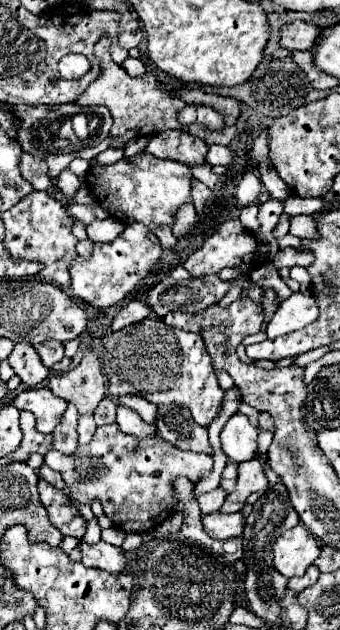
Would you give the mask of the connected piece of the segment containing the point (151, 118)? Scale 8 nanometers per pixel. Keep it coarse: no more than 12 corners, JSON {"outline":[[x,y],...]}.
{"outline":[[101,36],[101,74],[75,100],[107,106],[111,148],[179,128],[185,102],[147,72],[129,76]]}

